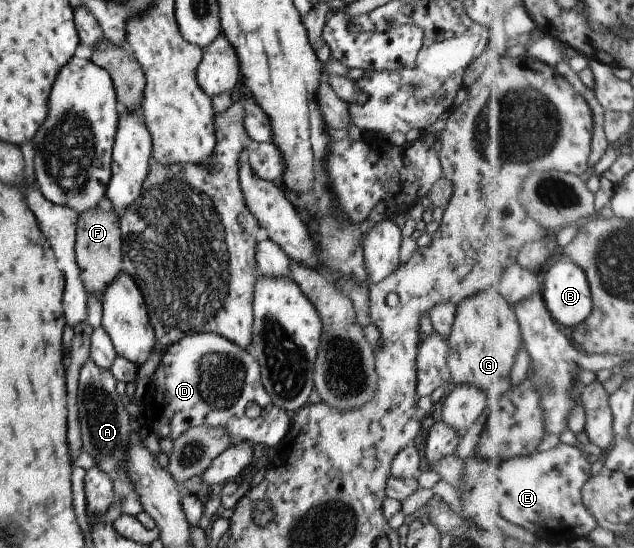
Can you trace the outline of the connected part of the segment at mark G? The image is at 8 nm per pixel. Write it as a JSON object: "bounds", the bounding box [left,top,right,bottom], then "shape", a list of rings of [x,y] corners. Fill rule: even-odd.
{"bounds":[447,289,525,395],"shape":[[[486,289],[458,303],[447,344],[448,367],[456,384],[474,385],[498,395],[522,372],[525,341],[521,320],[500,290]]]}

